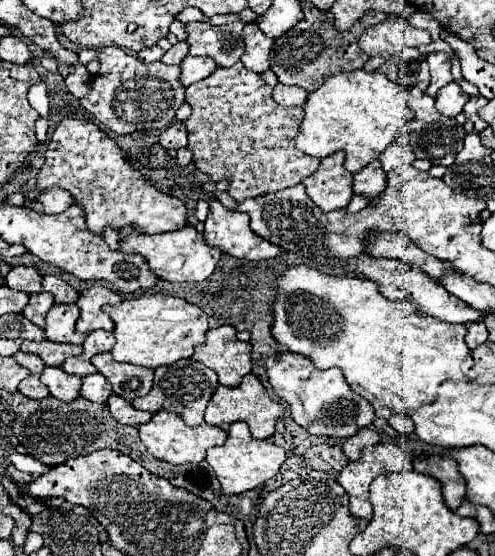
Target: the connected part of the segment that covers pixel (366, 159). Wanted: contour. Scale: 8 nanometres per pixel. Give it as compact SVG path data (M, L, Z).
M350 71L324 79L304 103L304 121L296 135L296 147L306 155L324 159L336 151L346 153L344 167L350 173L360 171L392 143L406 123L414 117L408 105L400 103L402 87L384 77L380 71Z

